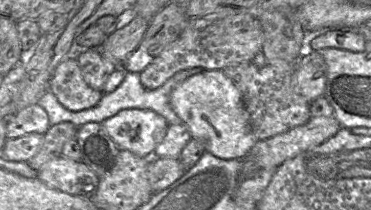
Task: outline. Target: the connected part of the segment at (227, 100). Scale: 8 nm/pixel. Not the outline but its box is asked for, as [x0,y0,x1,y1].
[170,70,258,159]

